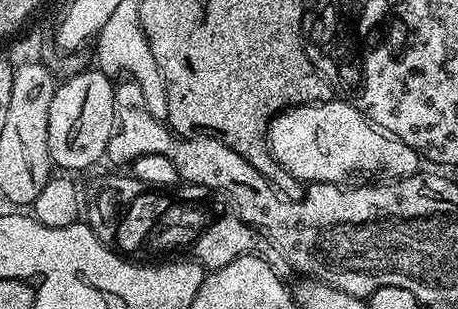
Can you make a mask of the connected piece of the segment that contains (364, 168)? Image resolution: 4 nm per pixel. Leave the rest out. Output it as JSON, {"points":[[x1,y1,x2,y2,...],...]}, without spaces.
{"points":[[351,101,308,103,302,107,289,107,286,111,279,112,267,130,267,144,270,145,275,160,292,177,307,185,312,183,351,185,356,181,394,181,416,174,420,170,419,163,421,164,421,156,413,149,409,149,405,141,380,131]]}

